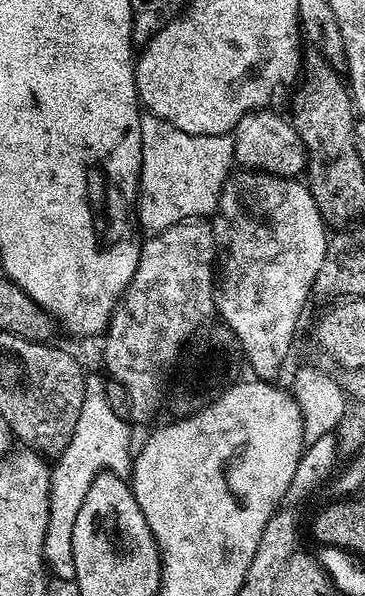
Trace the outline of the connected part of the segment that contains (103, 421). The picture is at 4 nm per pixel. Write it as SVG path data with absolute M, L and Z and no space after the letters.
M88 374L79 420L69 443L50 468L49 511L44 535L44 557L50 572L58 579L74 580L73 535L75 521L81 518L83 501L88 498L91 483L104 471L126 476L132 470L133 453L128 420L119 418L107 404L106 378Z

